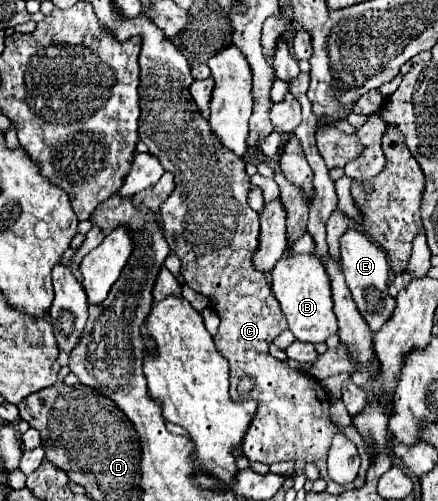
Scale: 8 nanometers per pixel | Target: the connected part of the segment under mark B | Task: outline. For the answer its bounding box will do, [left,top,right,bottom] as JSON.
[270,253,336,343]

